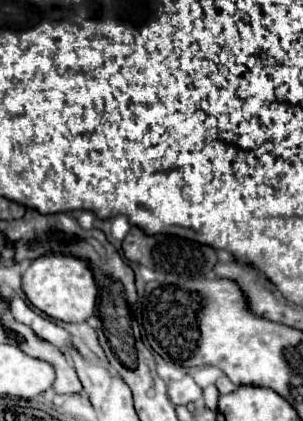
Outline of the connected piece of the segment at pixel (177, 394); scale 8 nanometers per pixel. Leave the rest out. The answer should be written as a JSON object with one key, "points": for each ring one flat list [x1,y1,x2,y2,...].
{"points":[[187,374,181,380,171,380,167,384,169,388,169,400,173,404,189,404,189,402,201,402,203,398,203,390,199,388,199,384]]}

